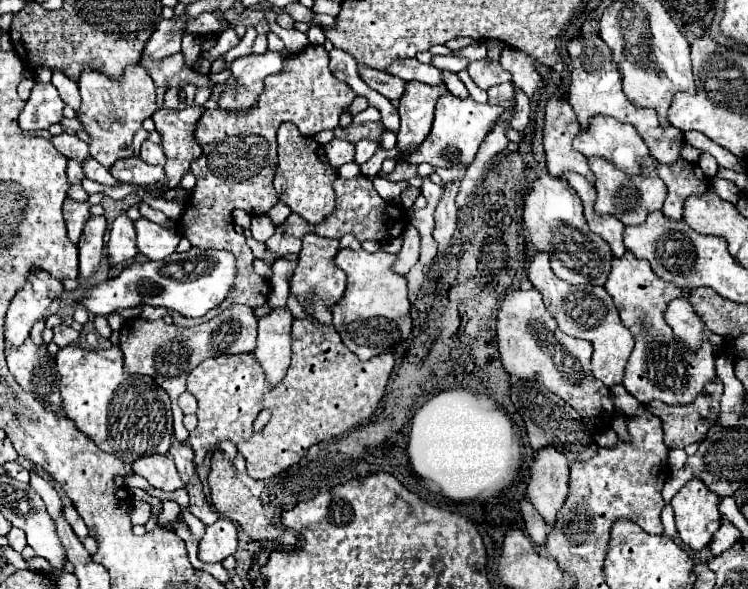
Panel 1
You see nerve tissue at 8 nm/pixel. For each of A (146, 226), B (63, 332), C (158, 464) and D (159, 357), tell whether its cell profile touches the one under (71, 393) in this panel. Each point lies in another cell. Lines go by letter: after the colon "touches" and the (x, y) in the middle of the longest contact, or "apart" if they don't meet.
A: apart
B: touches (69, 344)
C: touches (150, 454)
D: touches (156, 384)

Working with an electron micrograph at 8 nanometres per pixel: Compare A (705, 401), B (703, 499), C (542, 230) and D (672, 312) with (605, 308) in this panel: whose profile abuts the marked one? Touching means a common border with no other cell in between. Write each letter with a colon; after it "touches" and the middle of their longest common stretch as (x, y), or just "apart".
A: apart
B: apart
C: touches (563, 278)
D: apart

